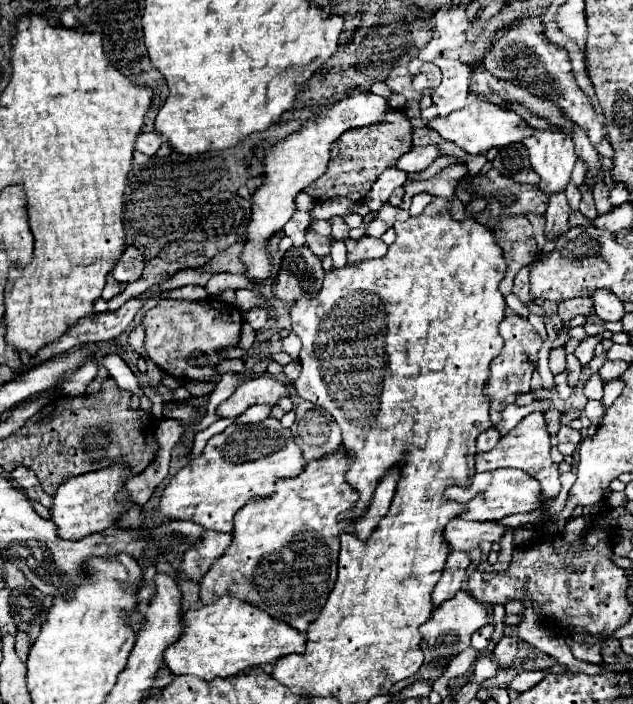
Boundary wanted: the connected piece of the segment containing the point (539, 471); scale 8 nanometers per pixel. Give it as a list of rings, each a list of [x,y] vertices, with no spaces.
[[[532,412],[530,416],[522,418],[516,428],[512,428],[508,434],[500,438],[500,442],[490,452],[478,452],[476,454],[476,472],[486,470],[498,470],[498,468],[520,468],[532,478],[536,478],[542,484],[542,494],[550,500],[558,496],[560,492],[560,474],[558,464],[550,458],[550,434],[546,428],[544,412]]]

